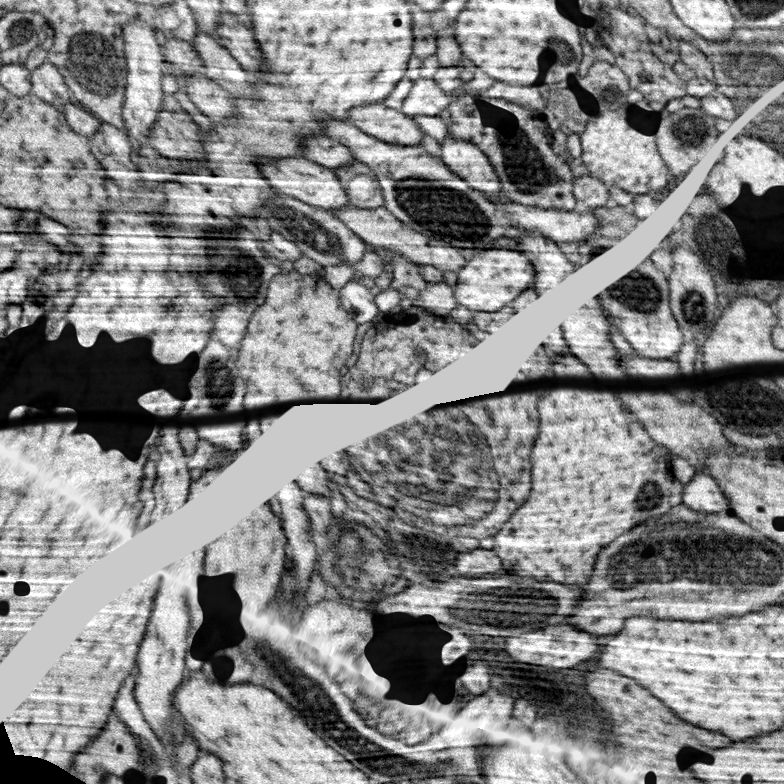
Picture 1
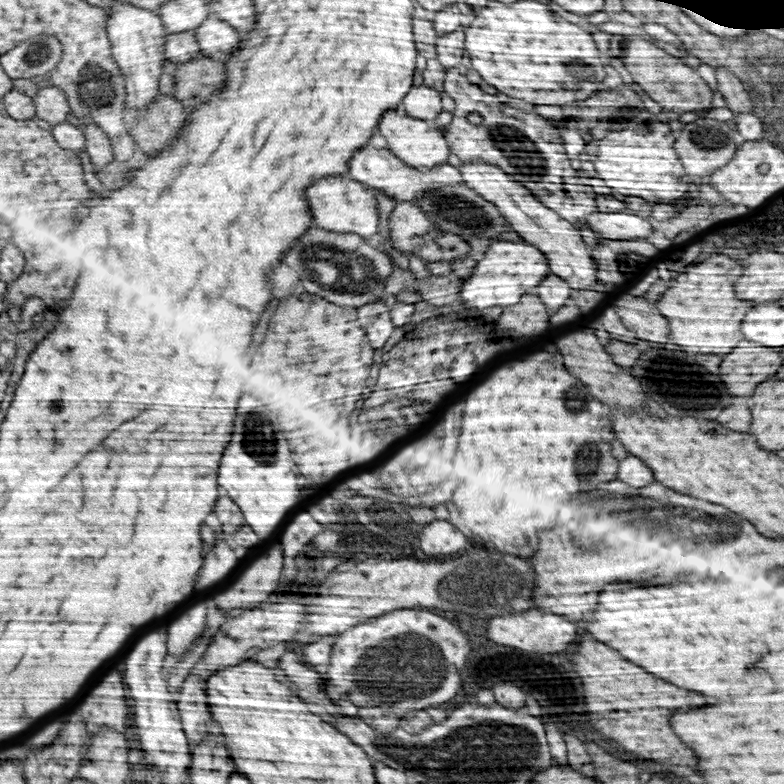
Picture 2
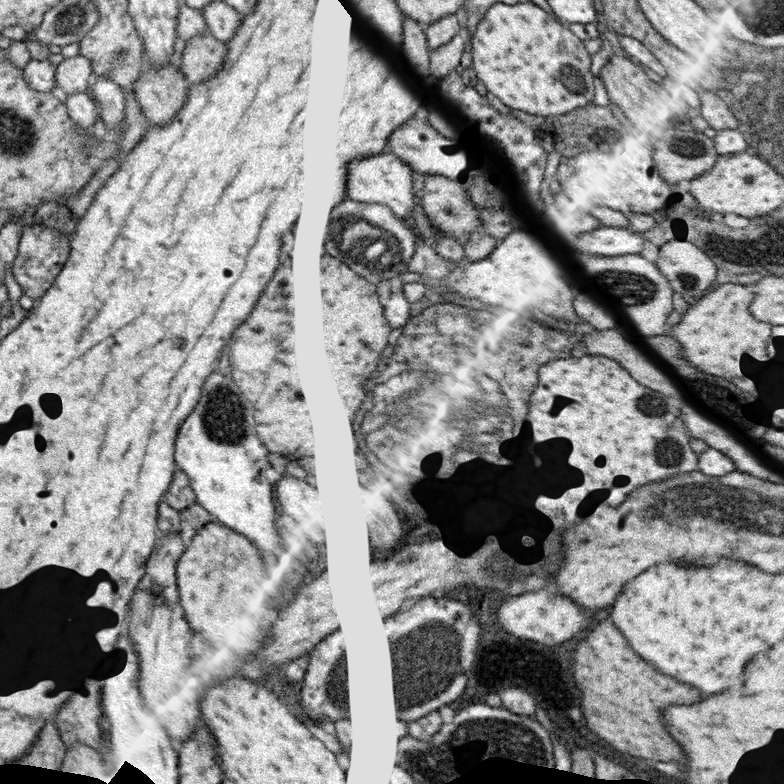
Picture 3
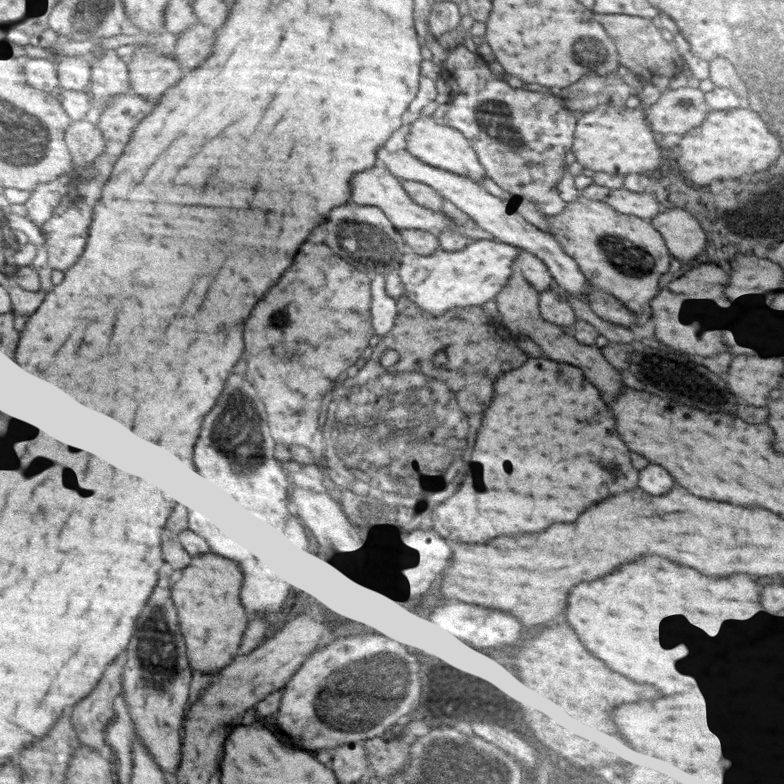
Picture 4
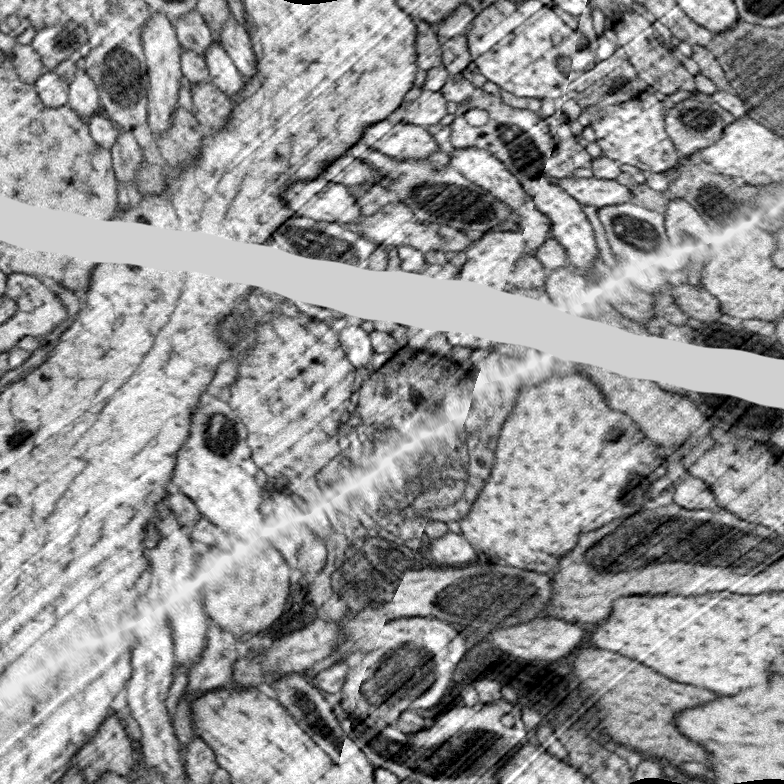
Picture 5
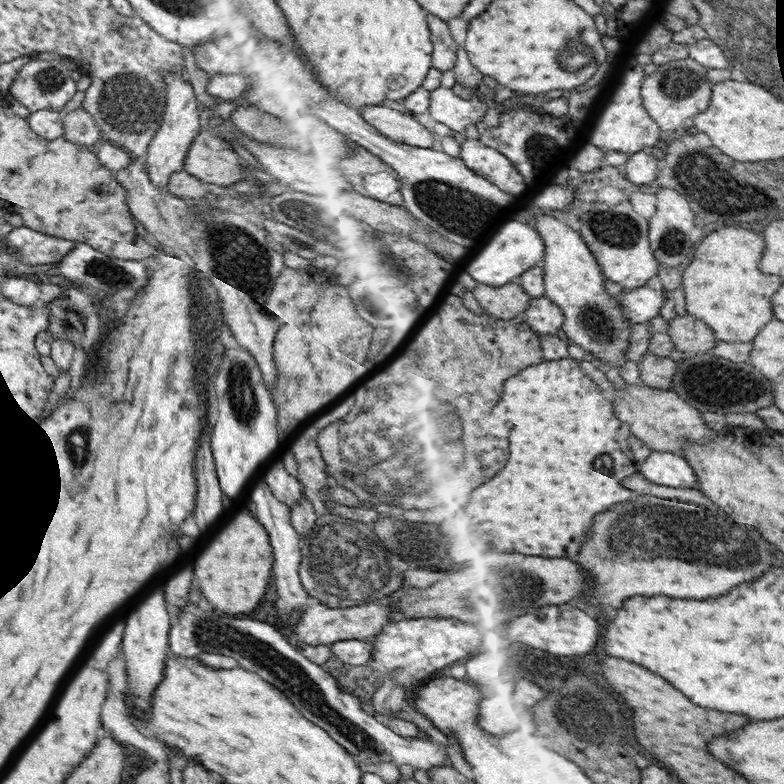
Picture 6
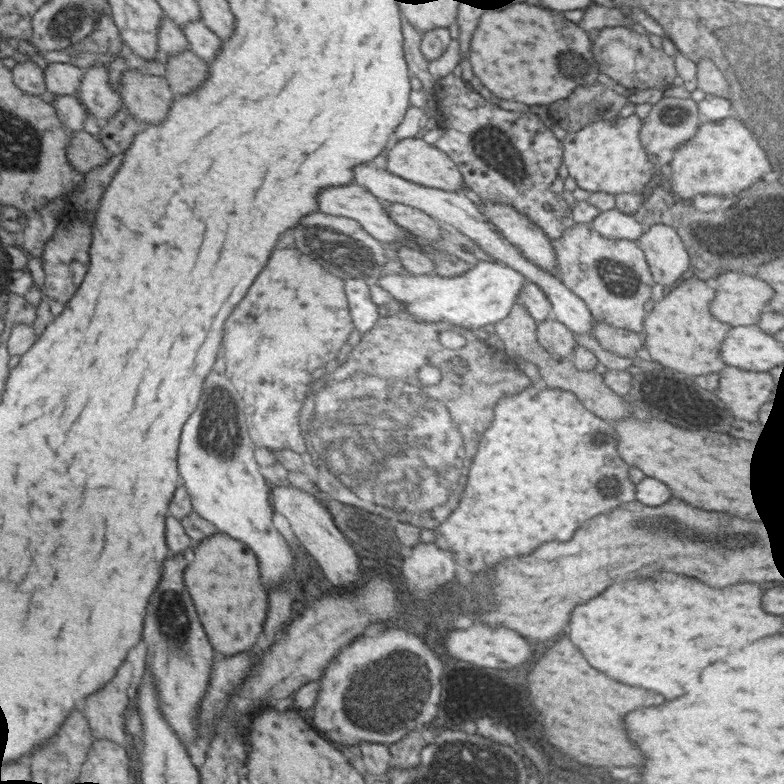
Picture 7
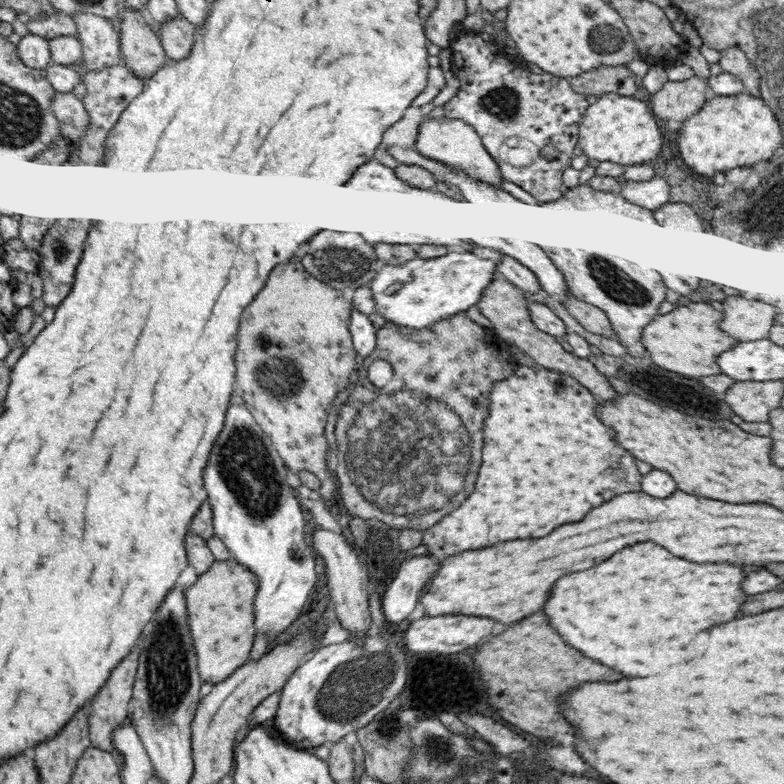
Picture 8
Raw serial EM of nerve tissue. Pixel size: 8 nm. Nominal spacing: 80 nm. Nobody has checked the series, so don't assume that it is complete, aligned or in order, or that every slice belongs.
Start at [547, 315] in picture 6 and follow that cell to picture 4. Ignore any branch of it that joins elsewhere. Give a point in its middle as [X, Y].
[554, 309]

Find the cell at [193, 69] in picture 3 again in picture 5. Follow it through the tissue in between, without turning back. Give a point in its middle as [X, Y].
[210, 106]

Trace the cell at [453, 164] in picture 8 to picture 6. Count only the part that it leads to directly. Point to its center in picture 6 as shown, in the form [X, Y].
[401, 127]

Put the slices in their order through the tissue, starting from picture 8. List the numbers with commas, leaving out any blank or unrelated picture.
8, 4, 7, 3, 2, 5, 1, 6

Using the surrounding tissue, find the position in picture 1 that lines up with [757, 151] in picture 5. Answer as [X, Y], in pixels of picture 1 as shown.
[751, 174]

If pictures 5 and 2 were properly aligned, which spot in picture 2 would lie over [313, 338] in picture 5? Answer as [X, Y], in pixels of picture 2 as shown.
[328, 325]

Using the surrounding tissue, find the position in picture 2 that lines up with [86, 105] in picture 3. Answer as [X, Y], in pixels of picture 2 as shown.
[63, 128]

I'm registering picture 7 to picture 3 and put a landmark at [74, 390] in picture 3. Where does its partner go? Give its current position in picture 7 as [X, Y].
[93, 402]

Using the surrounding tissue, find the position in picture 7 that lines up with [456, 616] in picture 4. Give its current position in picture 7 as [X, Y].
[455, 640]

